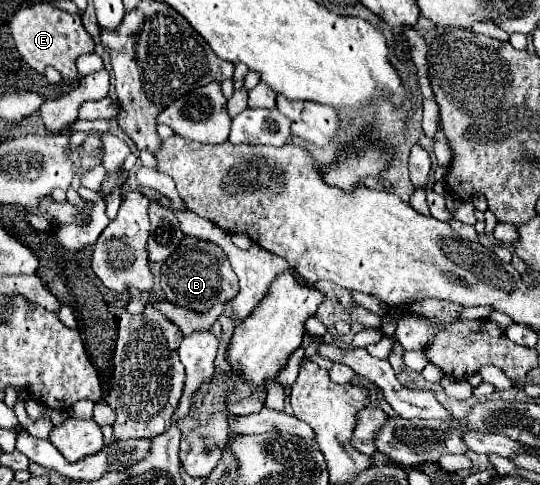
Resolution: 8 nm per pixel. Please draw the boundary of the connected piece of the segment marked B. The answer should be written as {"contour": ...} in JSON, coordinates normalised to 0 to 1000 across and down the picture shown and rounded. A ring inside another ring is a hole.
{"contour":[[[341,487],[333,495],[330,515],[307,532],[300,544],[300,598],[311,614],[311,623],[322,623],[341,635],[356,635],[363,643],[378,643],[393,635],[404,623],[422,623],[430,619],[444,598],[441,573],[422,540],[422,528],[407,507],[385,495],[370,495],[363,487]]]}

